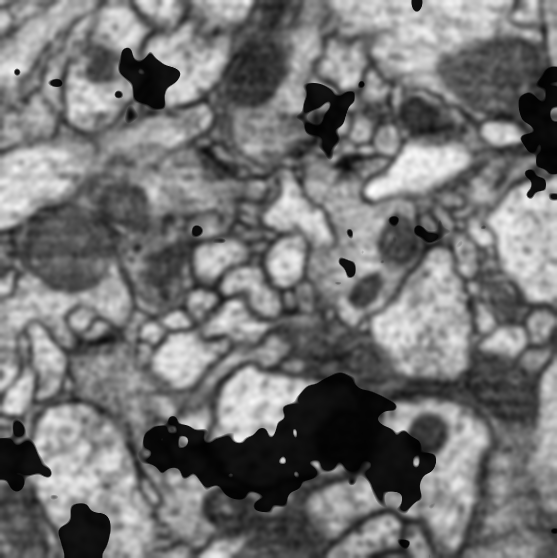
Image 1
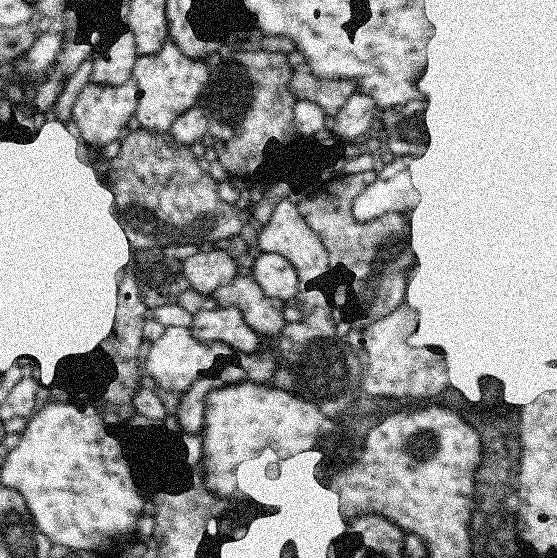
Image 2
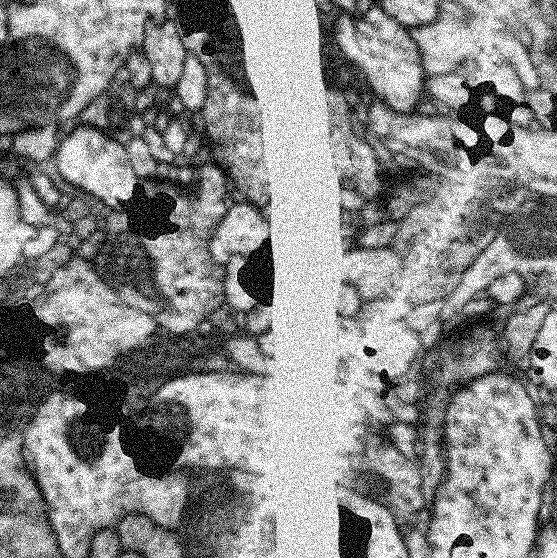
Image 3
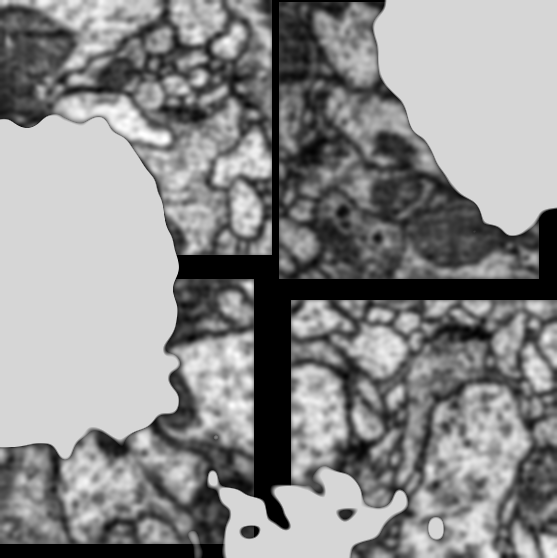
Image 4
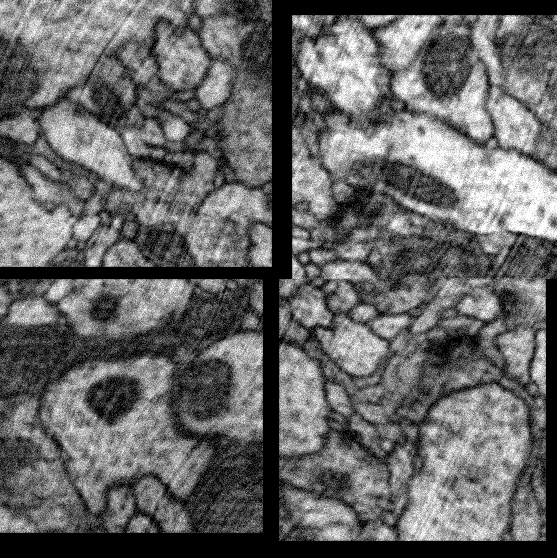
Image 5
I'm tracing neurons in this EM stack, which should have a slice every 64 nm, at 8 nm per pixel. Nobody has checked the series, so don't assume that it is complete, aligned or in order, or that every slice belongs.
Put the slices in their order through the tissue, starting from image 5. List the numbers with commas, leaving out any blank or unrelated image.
5, 3, 4, 1, 2

